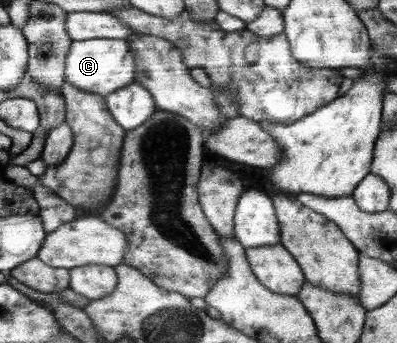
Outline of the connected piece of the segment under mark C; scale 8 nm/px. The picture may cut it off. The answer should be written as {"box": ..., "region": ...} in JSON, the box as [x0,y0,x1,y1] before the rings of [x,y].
{"box":[66,39,136,96],"region":[[[124,39],[74,41],[66,59],[66,82],[101,96],[110,95],[113,91],[134,82],[136,73],[135,53]]]}

